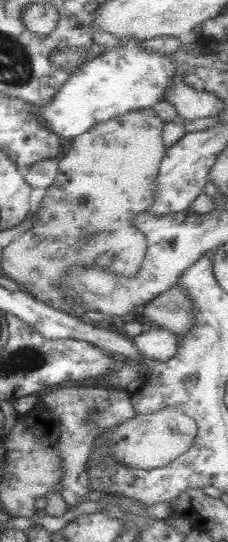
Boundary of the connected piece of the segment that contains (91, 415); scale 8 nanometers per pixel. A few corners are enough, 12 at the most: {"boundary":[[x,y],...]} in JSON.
{"boundary":[[63,387],[41,403],[58,420],[60,498],[90,492],[85,460],[101,429],[133,417],[130,393]]}

